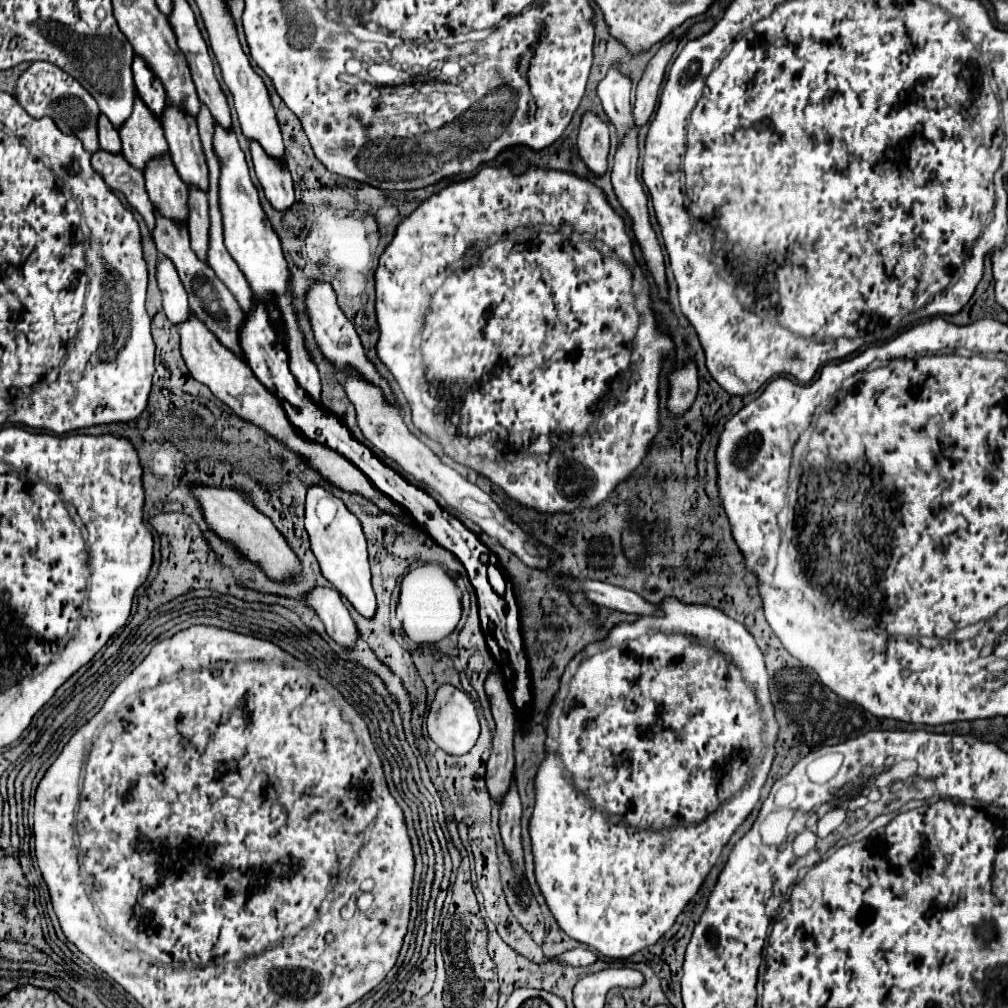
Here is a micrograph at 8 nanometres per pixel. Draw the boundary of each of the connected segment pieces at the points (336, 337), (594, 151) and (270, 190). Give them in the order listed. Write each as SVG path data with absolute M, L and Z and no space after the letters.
M310 280L310 286L306 288L306 296L304 296L304 304L306 304L306 314L308 314L308 322L310 322L310 328L314 332L314 338L316 338L316 344L318 348L322 350L322 354L334 362L336 366L354 366L354 370L358 370L364 378L380 384L380 388L384 390L386 398L390 398L392 404L396 404L394 396L392 396L392 390L388 388L386 380L380 378L380 374L374 370L372 362L368 362L368 358L364 356L364 348L360 344L360 338L354 330L354 326L348 322L348 318L342 314L342 310L338 308L336 304L336 294L334 294L334 288L328 284L328 282L322 282L322 280Z
M592 110L584 112L578 132L578 152L586 166L602 176L606 172L606 156L608 156L608 126L606 122Z
M250 142L250 150L256 176L270 204L276 210L290 208L294 202L294 186L286 162L282 158L270 158L270 154L266 154L258 142Z

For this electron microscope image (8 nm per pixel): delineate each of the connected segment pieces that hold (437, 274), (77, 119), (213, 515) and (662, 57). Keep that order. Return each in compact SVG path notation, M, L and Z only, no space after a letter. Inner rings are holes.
M486 166L474 178L452 182L444 190L434 192L424 202L420 202L418 208L396 226L396 234L394 234L392 242L380 256L380 264L376 268L374 282L376 282L376 320L378 320L378 334L380 334L378 344L376 344L376 354L382 360L382 364L392 372L400 390L404 392L404 396L410 404L410 410L412 410L414 426L420 432L424 432L430 440L438 442L442 446L444 454L450 456L454 462L478 472L480 476L486 476L492 484L500 486L510 500L516 500L524 508L536 510L538 514L558 514L558 512L572 514L574 510L596 508L598 504L606 502L610 498L610 494L622 482L626 482L630 478L630 474L648 456L648 450L654 444L656 434L660 432L660 392L658 392L660 390L658 388L660 372L662 372L664 360L674 362L676 346L674 346L670 334L664 332L658 324L658 318L656 318L652 302L650 302L651 284L646 279L641 264L637 263L634 258L633 240L628 237L628 232L625 230L624 218L612 208L604 190L600 186L596 186L594 182L590 182L588 178L582 178L574 172L546 170L540 166L528 166L528 170L524 174L512 174L510 166L508 166L508 170L504 166L498 166L498 168ZM516 218L520 218L520 226L550 228L548 226L552 224L552 228L557 229L555 232L511 234L516 230ZM492 234L510 234L510 236L506 236L498 244L488 246L484 252L478 252L476 258L472 260L472 264L466 263L466 248L488 245ZM634 336L636 336L636 364L634 364L636 370L632 368L632 340L634 340ZM628 372L632 372L632 384L624 392L624 396L618 398L620 404L616 406L614 400L604 402L604 398L610 398L612 392L616 392L620 388L618 378L622 378ZM604 406L614 406L620 410L596 410L596 408L604 408Z
M32 62L16 80L16 100L32 116L42 118L50 116L64 134L74 134L82 140L88 152L94 152L98 146L96 138L96 114L100 114L96 100L68 74L50 62Z
M202 486L196 488L194 494L204 510L206 522L210 522L210 528L218 536L234 542L252 562L260 562L270 578L284 580L286 574L296 574L300 570L300 562L296 554L286 544L282 534L276 530L272 520L260 514L250 502L244 502L240 494L236 494L234 490L218 490L218 488L202 488Z
M672 38L670 42L662 44L662 48L656 52L656 56L648 62L642 80L638 82L638 90L636 90L636 104L634 104L634 122L638 126L646 124L654 106L656 106L656 96L658 96L658 88L660 82L664 78L664 68L670 62L676 46L678 46L678 38Z

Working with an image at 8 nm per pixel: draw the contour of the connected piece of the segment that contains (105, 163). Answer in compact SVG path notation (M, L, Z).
M96 150L92 156L92 166L100 176L104 176L104 182L126 196L126 200L144 216L148 228L154 228L154 214L152 214L152 202L144 190L144 176L142 170L134 168L124 154L110 154L106 150Z

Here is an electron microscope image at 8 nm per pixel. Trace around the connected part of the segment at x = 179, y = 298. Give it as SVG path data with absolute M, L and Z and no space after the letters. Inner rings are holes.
M164 256L158 260L156 280L158 280L158 286L162 290L166 316L172 320L172 324L182 322L188 316L188 310L190 310L186 290L184 290L180 278L178 278L176 266L172 266L172 262Z

